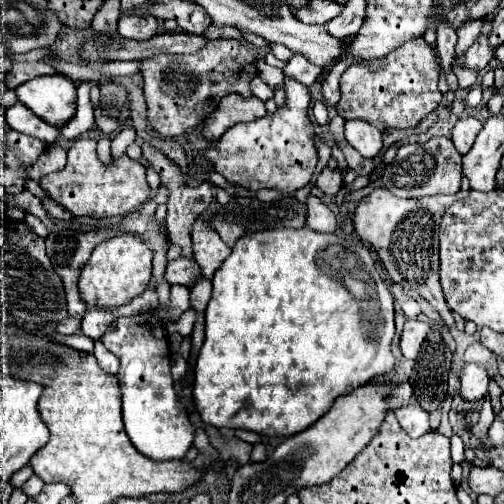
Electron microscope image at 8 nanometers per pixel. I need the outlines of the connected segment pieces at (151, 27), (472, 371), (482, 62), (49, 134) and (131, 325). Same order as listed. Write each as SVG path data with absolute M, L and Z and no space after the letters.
M122 16L118 22L118 34L130 40L150 40L158 34L158 20L152 16Z
M466 364L460 376L460 398L478 402L488 394L488 372L478 364Z
M486 20L484 26L482 26L482 34L478 36L478 40L466 52L466 68L480 72L494 58L494 48L488 42L490 32L492 32L492 22Z
M14 104L8 108L8 124L12 130L34 136L42 142L46 142L48 146L54 144L58 140L58 130L54 130L50 124L46 124L44 120L38 120L24 104Z
M150 312L118 318L100 338L100 342L106 346L106 350L120 358L116 378L122 394L122 418L134 448L138 448L138 452L150 460L182 460L194 444L196 428L190 424L188 414L180 406L174 392L168 340L164 336L162 322Z

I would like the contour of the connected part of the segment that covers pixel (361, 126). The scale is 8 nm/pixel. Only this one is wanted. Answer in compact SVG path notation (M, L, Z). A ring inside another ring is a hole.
M346 120L344 122L344 136L352 148L356 148L362 156L374 158L382 148L382 134L370 122L364 120Z

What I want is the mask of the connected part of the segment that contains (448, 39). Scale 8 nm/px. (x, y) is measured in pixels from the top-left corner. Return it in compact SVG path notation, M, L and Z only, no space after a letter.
M440 22L438 26L438 52L442 58L442 68L448 72L452 58L454 58L454 46L456 46L456 30L448 22Z

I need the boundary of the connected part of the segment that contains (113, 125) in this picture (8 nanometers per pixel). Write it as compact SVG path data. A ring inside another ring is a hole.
M112 80L100 84L100 102L94 108L94 122L104 134L114 134L126 128L130 120L130 100L122 86L114 86ZM118 90L118 92L110 92ZM112 94L116 98L112 98Z

